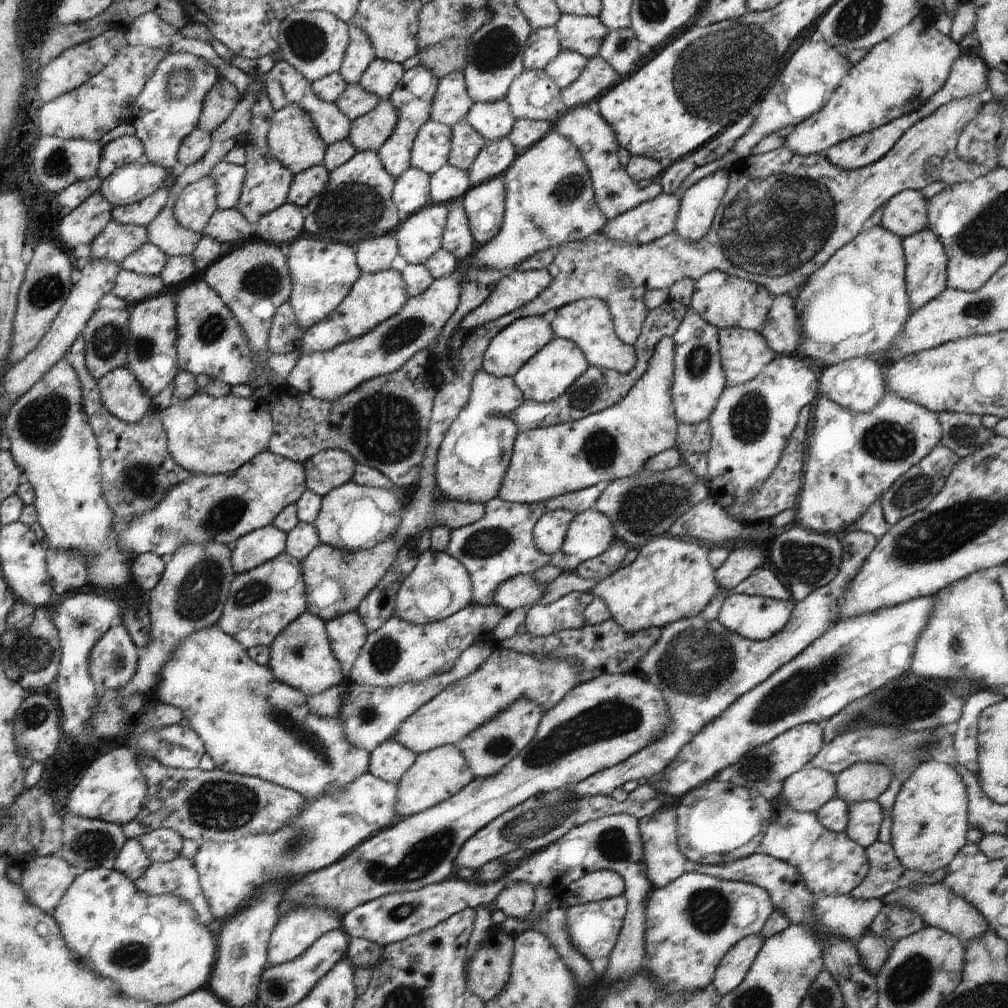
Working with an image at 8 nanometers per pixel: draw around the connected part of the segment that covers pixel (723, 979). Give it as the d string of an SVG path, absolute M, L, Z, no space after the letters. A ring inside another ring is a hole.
M762 934L746 936L722 957L712 981L721 997L742 984L765 939Z

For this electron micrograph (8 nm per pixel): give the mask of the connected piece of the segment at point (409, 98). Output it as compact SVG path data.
M419 64L405 71L402 80L398 82L396 88L387 98L390 104L396 109L398 122L390 138L376 151L386 172L389 172L390 176L393 176L395 179L402 176L402 173L406 172L406 169L412 167L412 145L414 140L416 140L419 128L430 119L432 98L434 98L434 92L438 88L438 82L439 78L436 78L433 72L430 72L428 68L424 68Z

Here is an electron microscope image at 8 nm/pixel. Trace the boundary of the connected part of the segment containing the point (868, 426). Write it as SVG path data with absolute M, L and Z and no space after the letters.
M885 392L878 406L864 414L838 406L821 396L814 410L816 424L812 424L806 442L803 466L803 484L795 510L796 523L812 532L840 536L856 524L856 520L868 512L872 504L880 501L882 494L912 466L926 458L940 445L942 426L937 413L914 401L904 400L892 392Z

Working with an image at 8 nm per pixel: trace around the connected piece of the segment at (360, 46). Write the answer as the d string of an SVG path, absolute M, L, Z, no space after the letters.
M349 22L348 46L339 74L347 84L359 83L363 72L375 59L374 46L370 44L368 36L358 26Z

